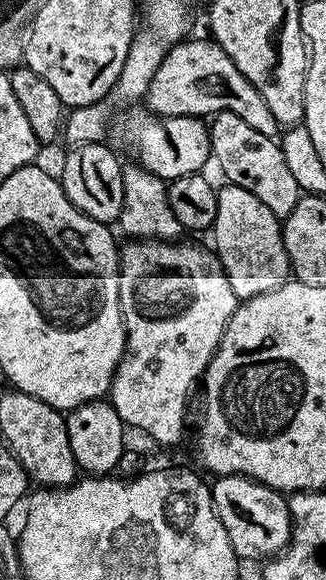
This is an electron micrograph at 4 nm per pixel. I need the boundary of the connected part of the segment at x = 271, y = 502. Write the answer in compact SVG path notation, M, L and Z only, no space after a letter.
M223 475L213 480L212 494L214 512L239 560L265 561L286 548L290 541L290 504L283 492L273 491L268 485L243 475Z

